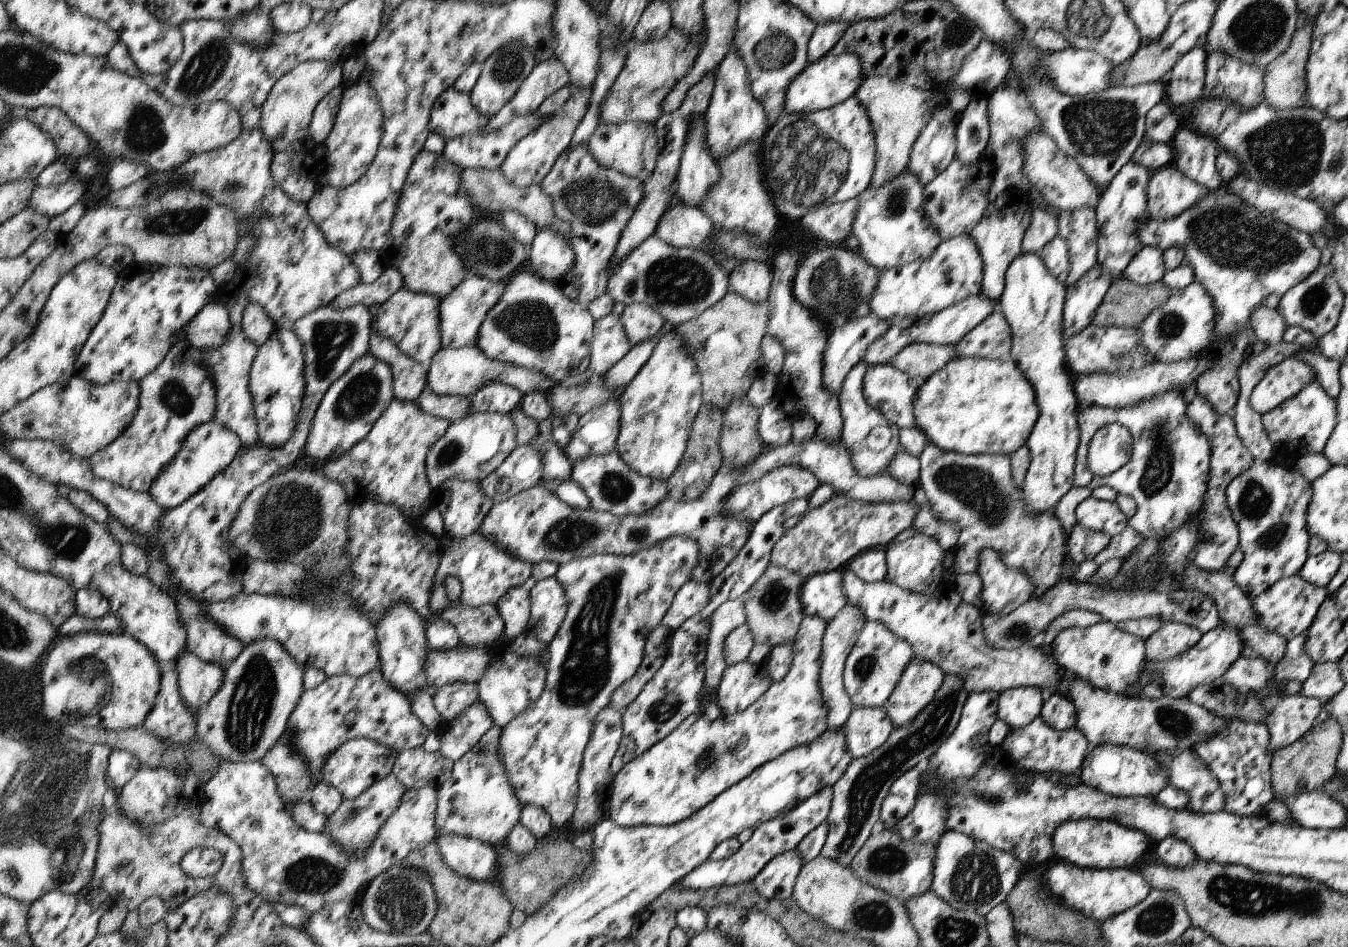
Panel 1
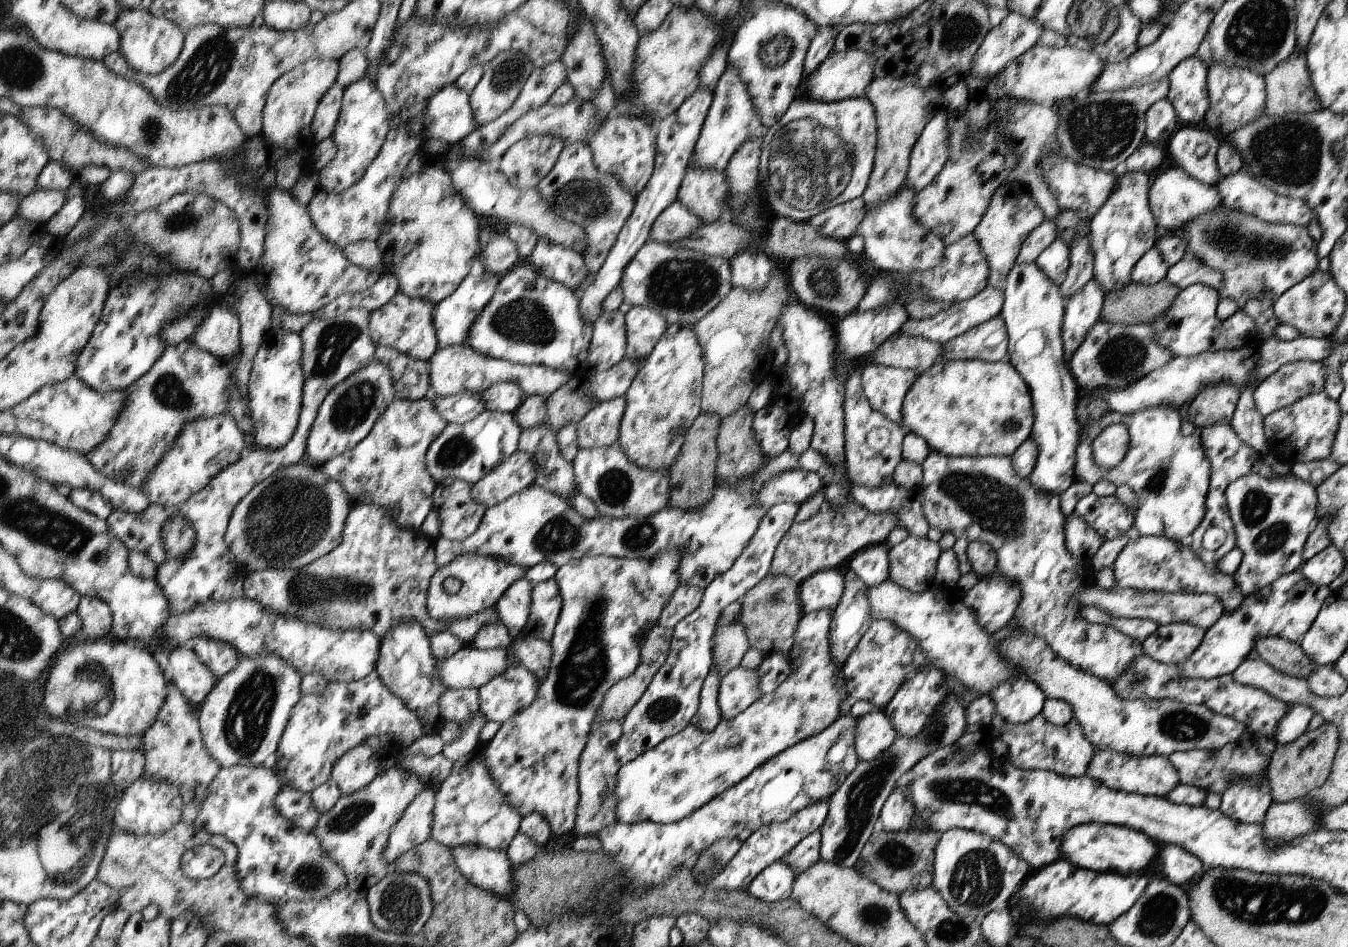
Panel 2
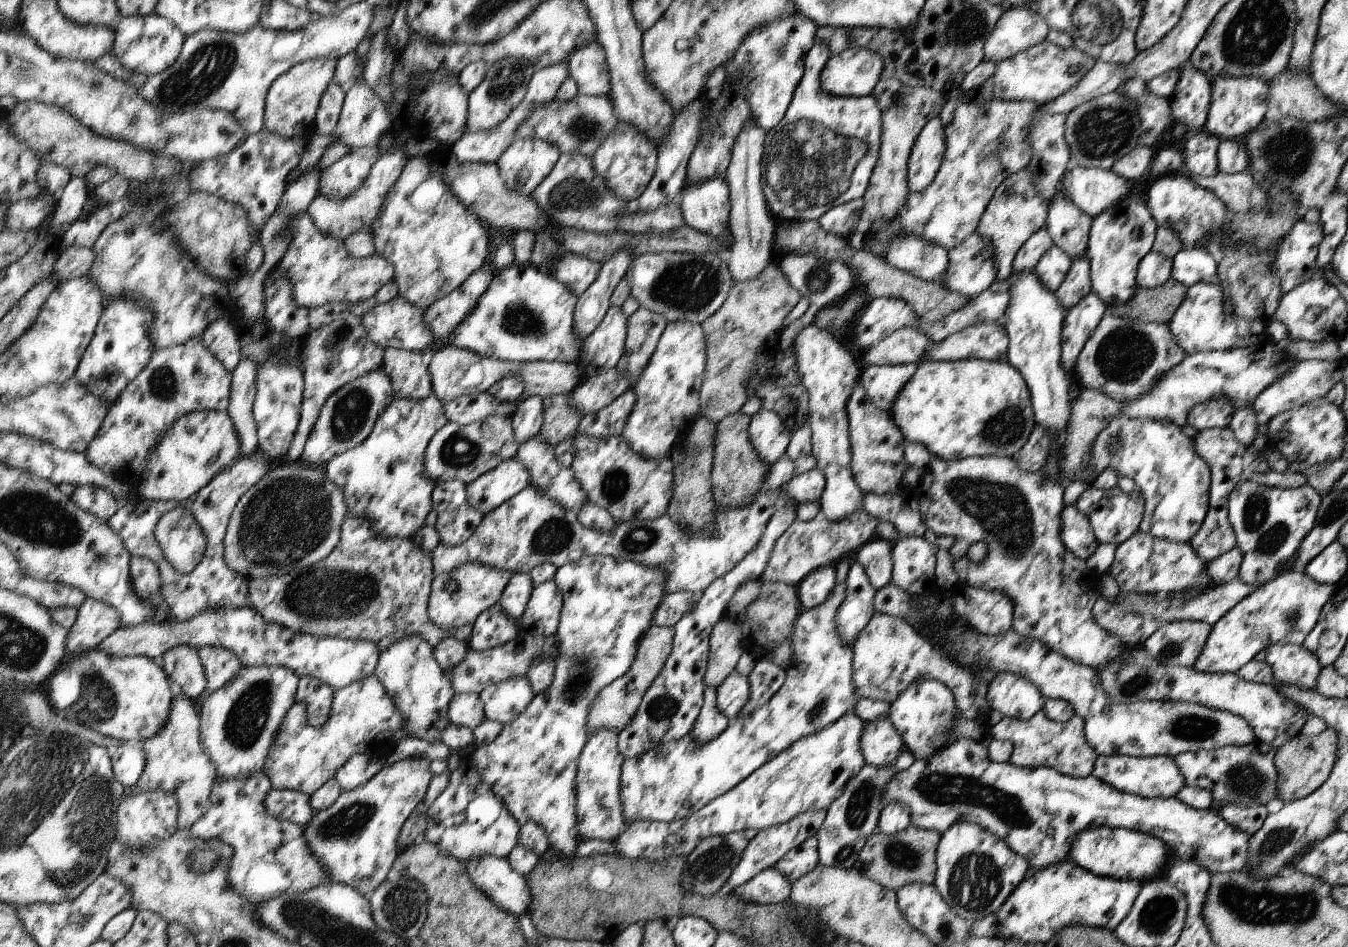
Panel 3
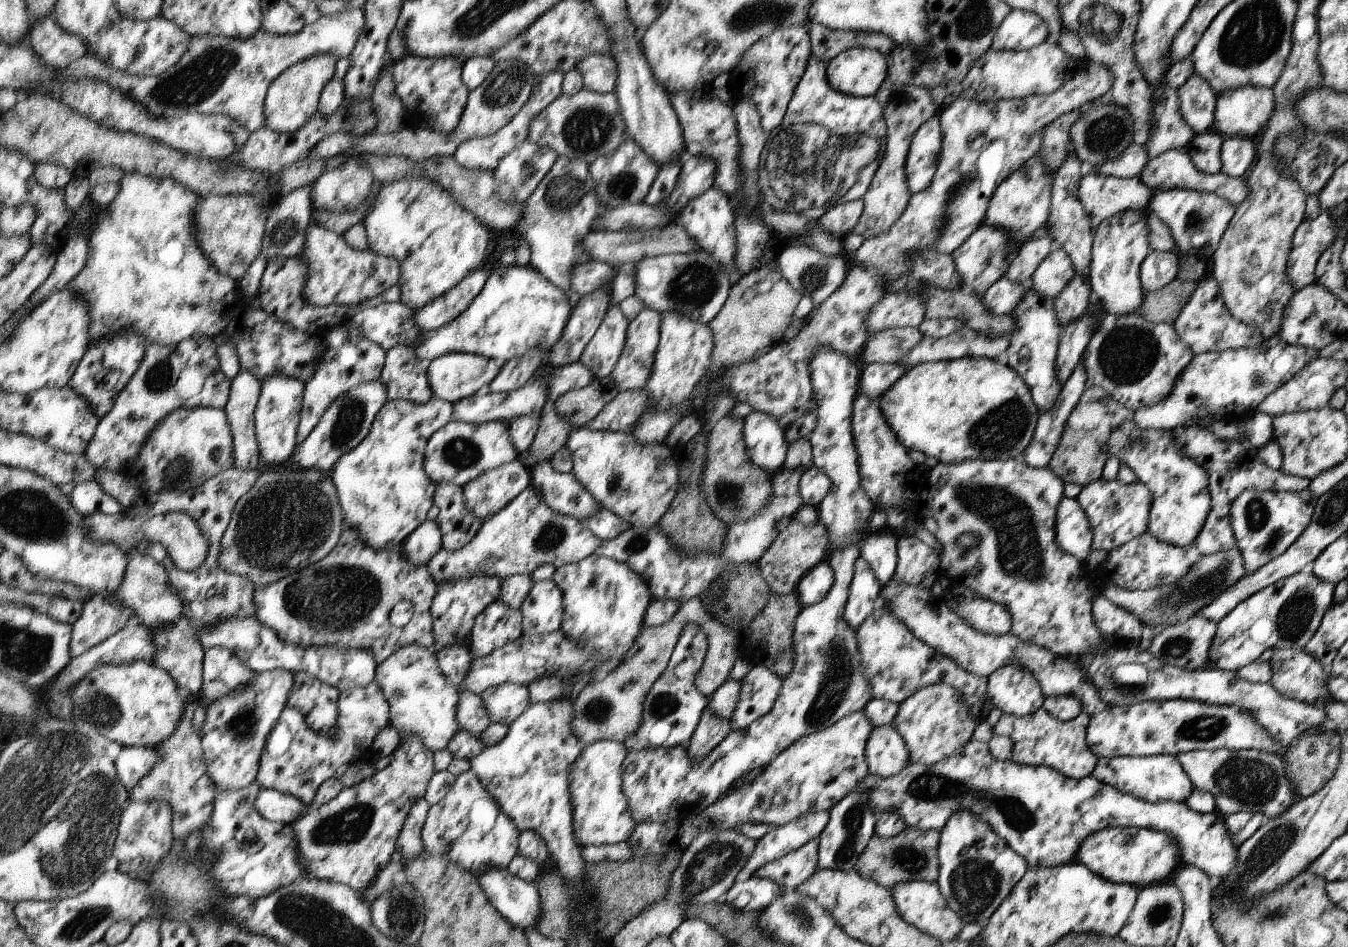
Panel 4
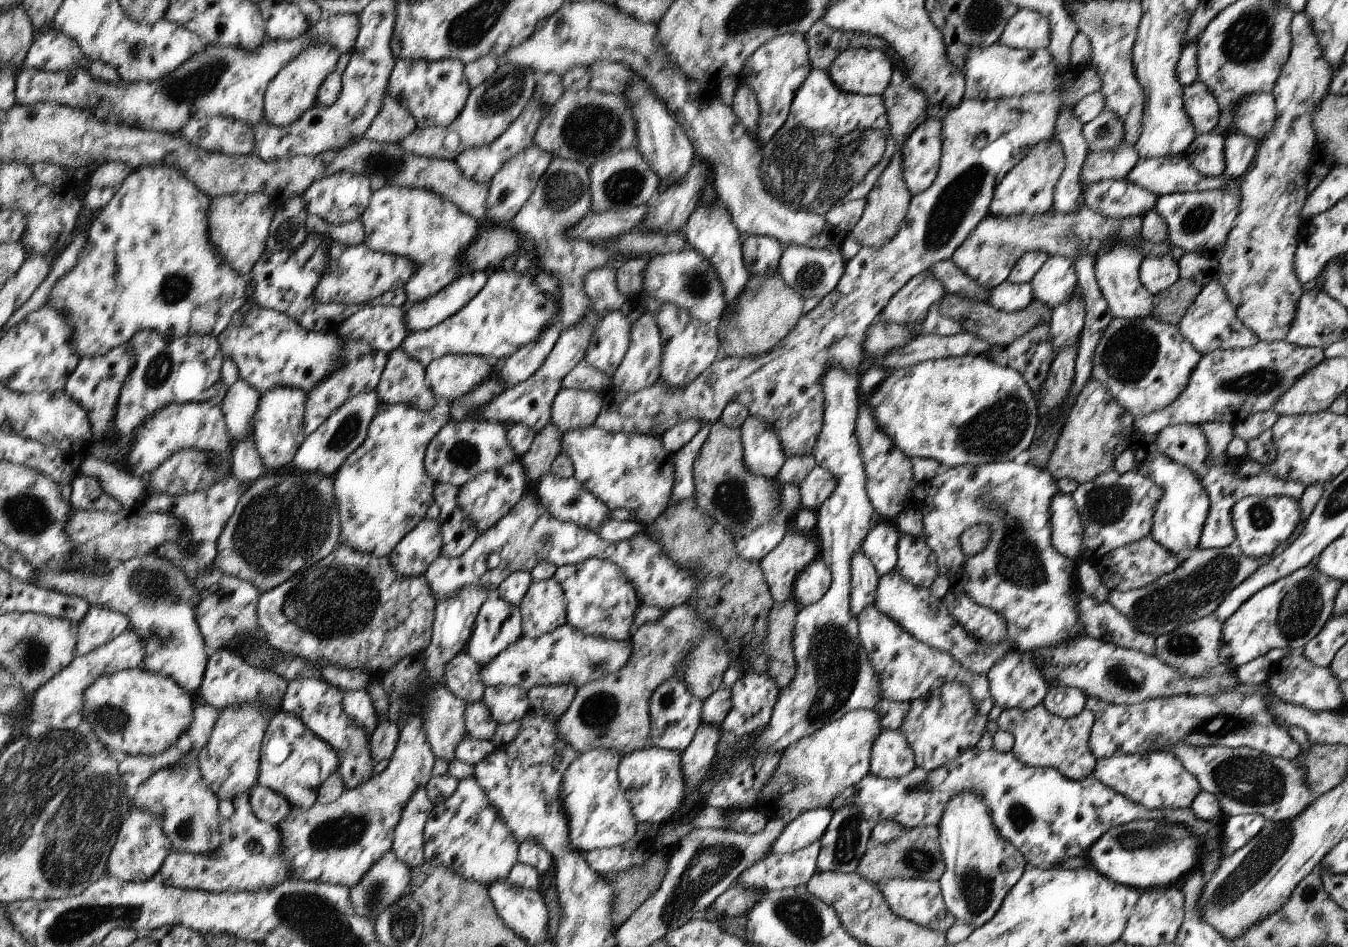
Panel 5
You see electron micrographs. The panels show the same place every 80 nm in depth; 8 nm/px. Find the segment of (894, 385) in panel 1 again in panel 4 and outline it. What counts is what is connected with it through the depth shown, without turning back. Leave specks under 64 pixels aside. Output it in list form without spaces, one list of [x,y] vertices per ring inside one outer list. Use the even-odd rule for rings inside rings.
[[[870,363],[861,376],[862,392],[877,402],[881,394],[907,373],[908,369],[898,363]]]

